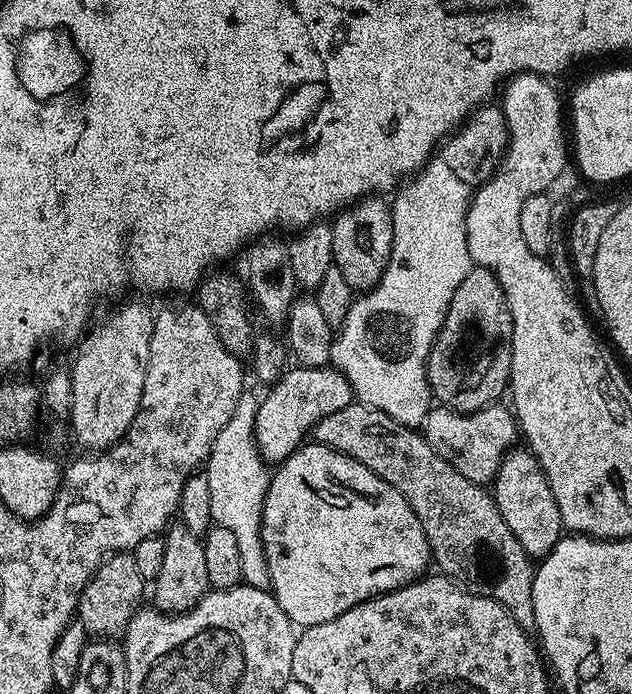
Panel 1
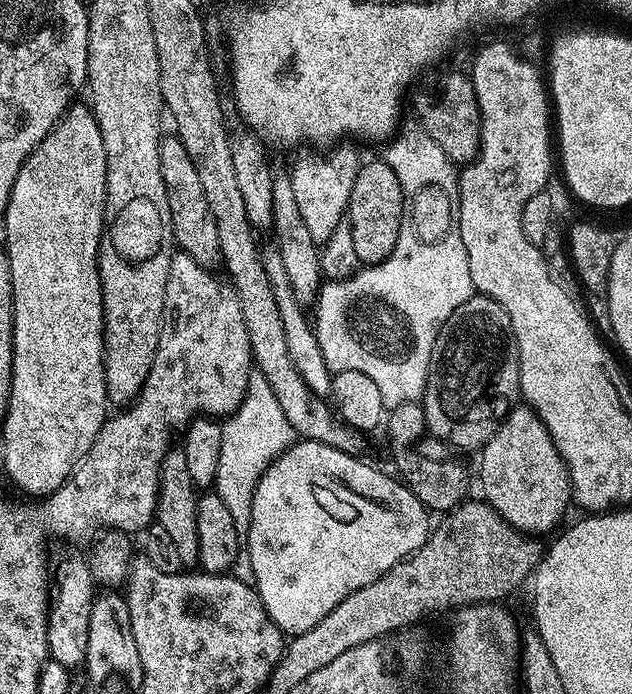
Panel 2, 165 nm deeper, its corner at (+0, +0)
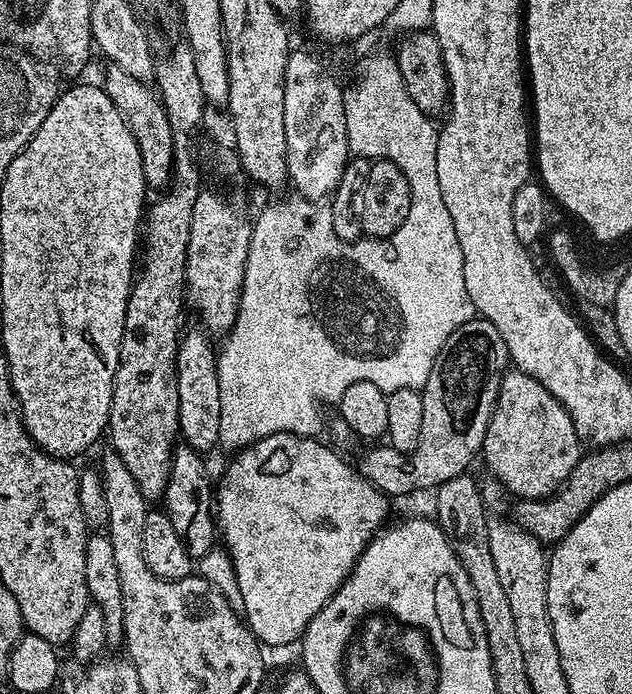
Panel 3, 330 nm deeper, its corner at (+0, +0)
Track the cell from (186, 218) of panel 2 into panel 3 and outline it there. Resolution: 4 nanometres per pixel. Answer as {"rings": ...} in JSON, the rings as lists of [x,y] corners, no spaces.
{"rings":[[[109,63],[104,72],[102,87],[107,96],[114,102],[118,114],[128,123],[134,142],[138,142],[138,154],[142,158],[142,174],[149,189],[167,189],[172,178],[174,163],[174,134],[170,130],[170,120],[166,118],[164,103],[159,95],[147,83],[138,81],[120,65]]]}

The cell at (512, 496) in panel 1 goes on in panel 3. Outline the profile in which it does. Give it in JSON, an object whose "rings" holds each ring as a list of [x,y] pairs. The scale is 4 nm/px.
{"rings":[[[508,370],[501,378],[501,389],[498,390],[496,409],[493,417],[490,418],[489,429],[486,430],[485,442],[482,451],[482,460],[488,463],[488,468],[493,477],[499,480],[505,493],[522,500],[546,500],[553,496],[566,478],[570,478],[570,472],[579,462],[582,455],[582,441],[578,433],[574,430],[574,422],[570,414],[530,374],[519,370]]]}

